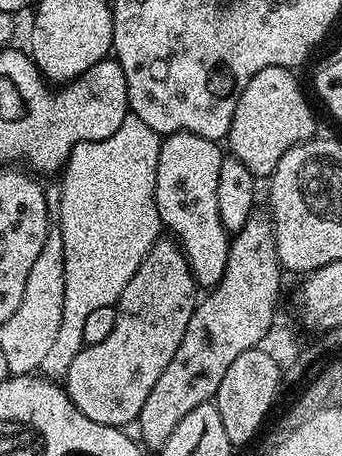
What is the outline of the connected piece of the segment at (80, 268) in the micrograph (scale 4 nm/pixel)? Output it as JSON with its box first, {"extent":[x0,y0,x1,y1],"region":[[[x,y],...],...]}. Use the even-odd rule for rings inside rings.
{"extent":[39,113,163,376],"region":[[[129,113],[111,137],[104,137],[103,141],[76,143],[71,149],[59,180],[63,233],[63,321],[39,368],[42,376],[64,376],[66,367],[75,361],[75,353],[85,346],[83,325],[87,316],[95,309],[116,305],[123,289],[127,289],[127,281],[135,277],[135,269],[143,265],[143,257],[147,257],[149,250],[162,238],[163,228],[155,201],[155,169],[159,165],[161,140],[162,136],[157,135],[151,125],[143,125],[137,115]]]}

